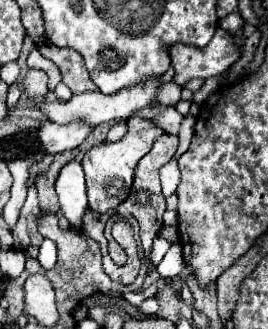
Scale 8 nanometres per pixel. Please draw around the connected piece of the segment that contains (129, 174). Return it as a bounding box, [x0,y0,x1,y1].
[83,116,163,214]

